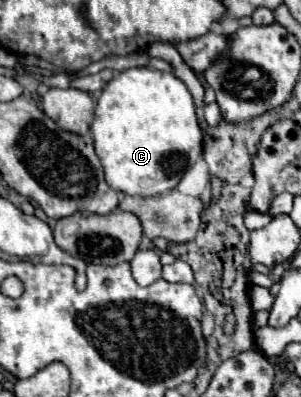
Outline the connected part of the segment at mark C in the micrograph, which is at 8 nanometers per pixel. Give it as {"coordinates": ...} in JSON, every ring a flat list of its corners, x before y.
{"coordinates":[[135,67,117,73,103,89,95,119,91,123,91,137,95,141,95,153,105,169,105,181,111,189,139,195,139,197,155,197,167,193,177,187,183,173,197,161,201,155,203,131,197,123,195,103,185,87,185,83,173,73,163,73,149,67]]}

